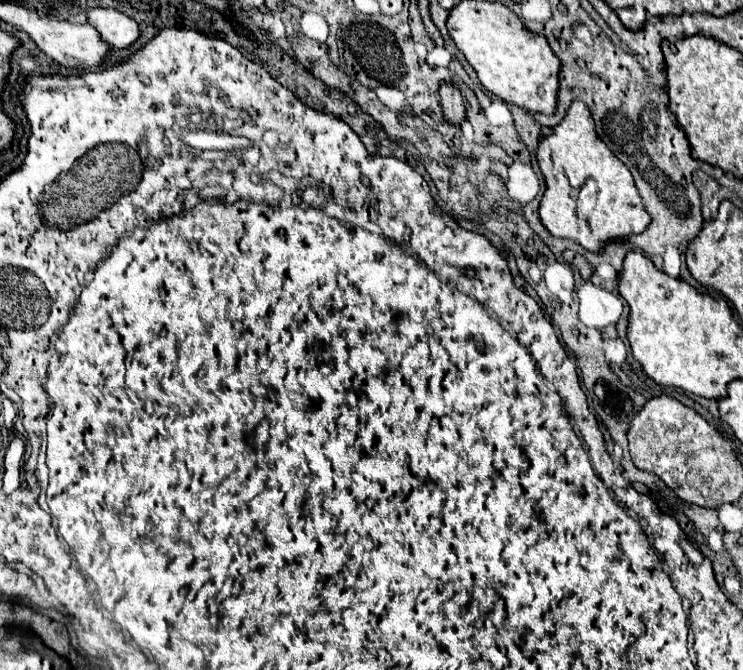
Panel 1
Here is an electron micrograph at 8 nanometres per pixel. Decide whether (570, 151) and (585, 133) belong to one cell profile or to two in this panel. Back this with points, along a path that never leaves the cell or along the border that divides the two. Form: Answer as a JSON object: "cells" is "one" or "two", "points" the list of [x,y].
{"cells":"one","points":[[582,146]]}

